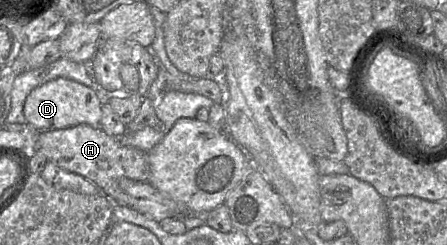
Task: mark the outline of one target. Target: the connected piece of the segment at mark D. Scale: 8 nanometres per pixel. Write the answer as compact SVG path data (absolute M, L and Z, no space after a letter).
M56 78L34 88L26 97L23 113L38 131L60 130L79 124L100 127L102 104L91 88L66 78Z

